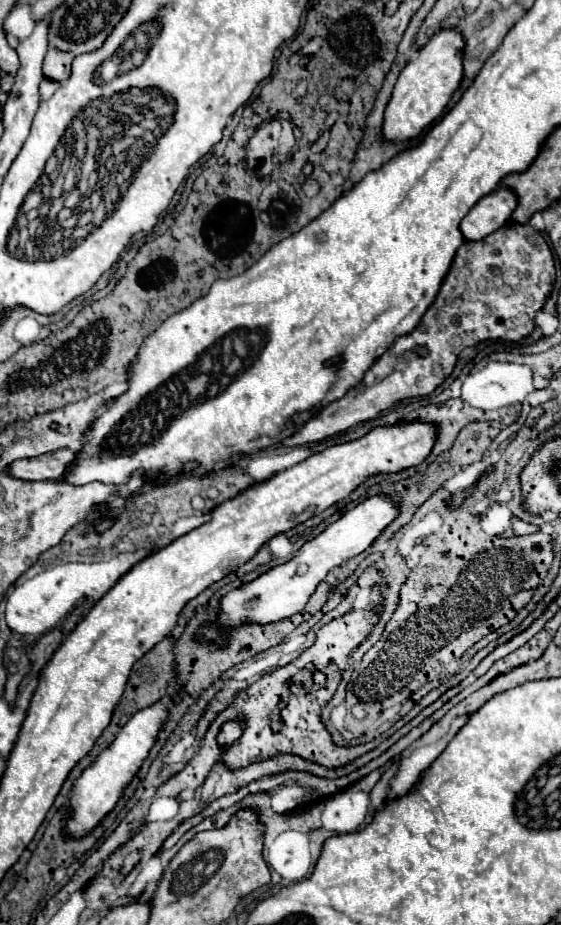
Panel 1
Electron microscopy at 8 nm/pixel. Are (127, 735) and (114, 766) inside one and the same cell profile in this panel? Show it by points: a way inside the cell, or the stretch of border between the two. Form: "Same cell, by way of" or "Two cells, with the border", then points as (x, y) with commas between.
Same cell, by way of (119, 751)

